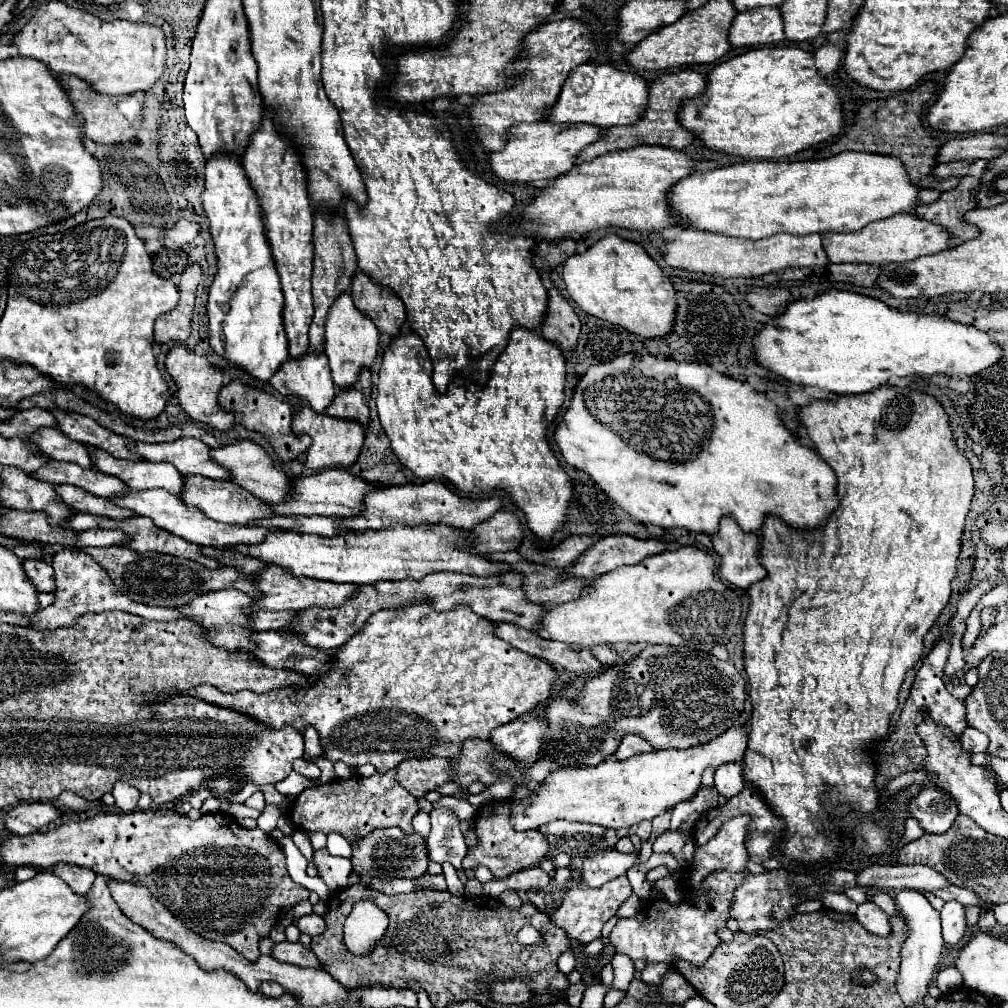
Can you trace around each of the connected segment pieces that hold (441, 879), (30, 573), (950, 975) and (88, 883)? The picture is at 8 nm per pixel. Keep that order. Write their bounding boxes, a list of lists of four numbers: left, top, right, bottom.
[[416,873,447,891],[22,560,54,592],[936,966,962,994],[52,862,96,895]]

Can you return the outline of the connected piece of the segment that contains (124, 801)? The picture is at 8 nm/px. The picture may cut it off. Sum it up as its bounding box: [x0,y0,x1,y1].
[112,782,140,812]

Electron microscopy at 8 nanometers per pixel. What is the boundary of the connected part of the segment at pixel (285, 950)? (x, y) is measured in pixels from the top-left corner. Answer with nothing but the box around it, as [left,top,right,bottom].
[272,942,324,968]

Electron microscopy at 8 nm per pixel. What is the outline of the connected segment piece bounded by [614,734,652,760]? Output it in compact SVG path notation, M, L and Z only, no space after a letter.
M630 734L630 736L624 736L624 740L620 742L620 746L618 746L614 756L618 760L626 760L626 758L630 758L634 754L642 754L642 752L652 752L652 746L646 740L642 740L640 736Z

